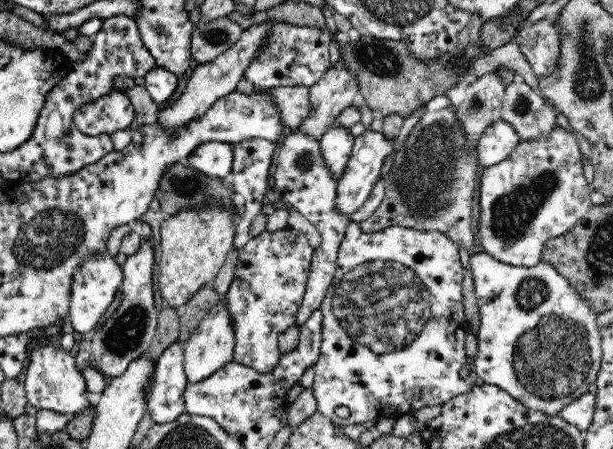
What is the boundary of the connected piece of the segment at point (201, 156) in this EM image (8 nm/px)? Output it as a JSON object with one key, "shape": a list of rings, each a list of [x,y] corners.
{"shape":[[[224,142],[199,144],[187,156],[186,165],[212,178],[224,178],[232,170],[232,145]]]}

